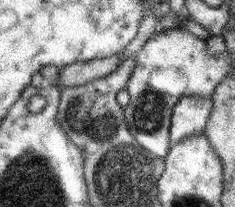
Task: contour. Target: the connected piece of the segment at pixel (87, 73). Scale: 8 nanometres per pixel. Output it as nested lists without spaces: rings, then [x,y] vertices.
[[[119,53],[91,62],[77,62],[66,65],[60,69],[58,88],[63,90],[73,86],[81,86],[94,79],[105,77],[115,71],[124,60]]]

